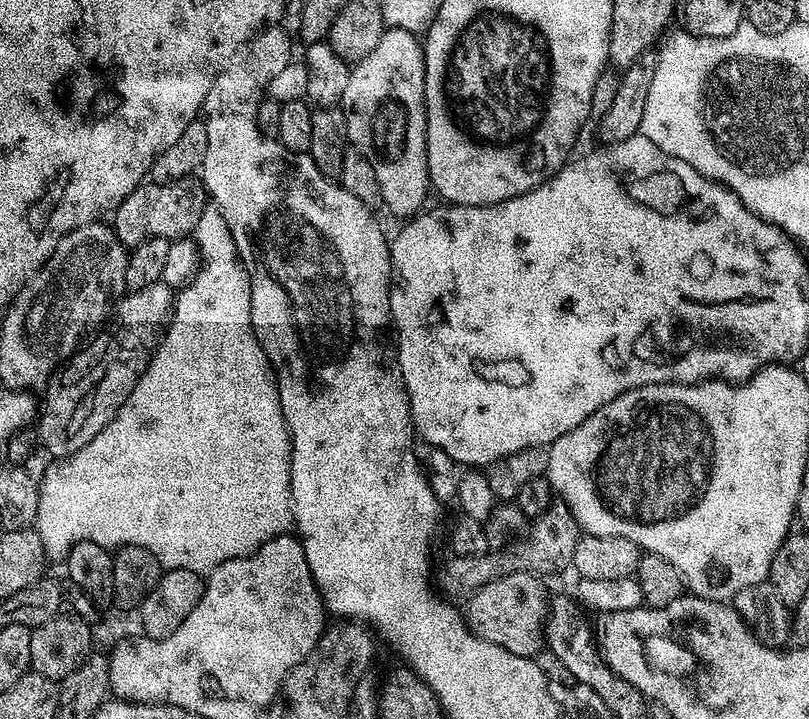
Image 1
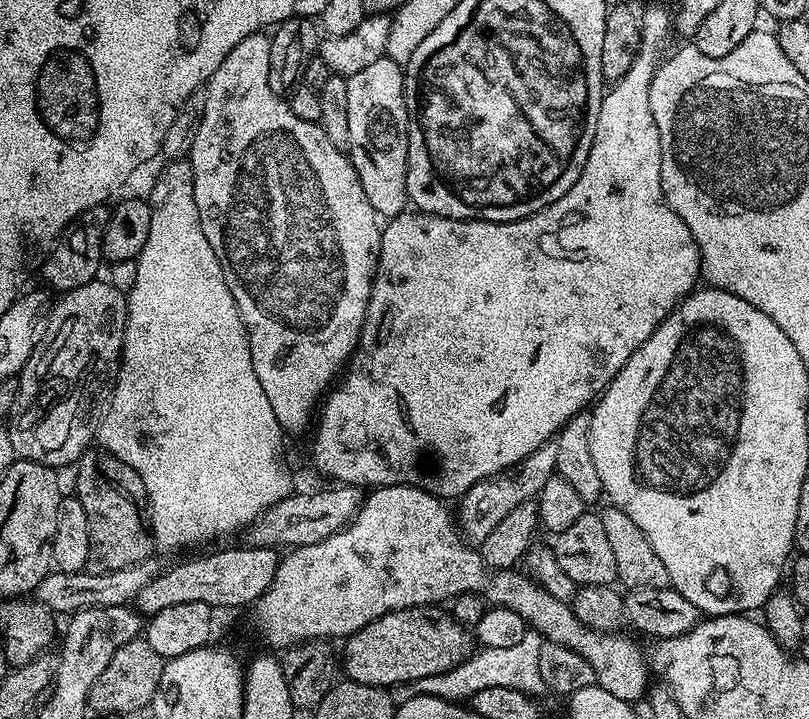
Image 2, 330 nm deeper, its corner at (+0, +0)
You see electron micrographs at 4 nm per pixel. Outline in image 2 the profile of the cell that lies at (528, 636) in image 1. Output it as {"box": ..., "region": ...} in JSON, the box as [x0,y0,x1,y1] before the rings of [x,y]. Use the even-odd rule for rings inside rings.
{"box":[343,606,474,688],"region":[[[440,606],[400,608],[372,620],[343,641],[344,673],[350,680],[373,684],[379,688],[427,675],[440,674],[462,663],[474,652],[474,636],[455,619],[451,611]]]}

